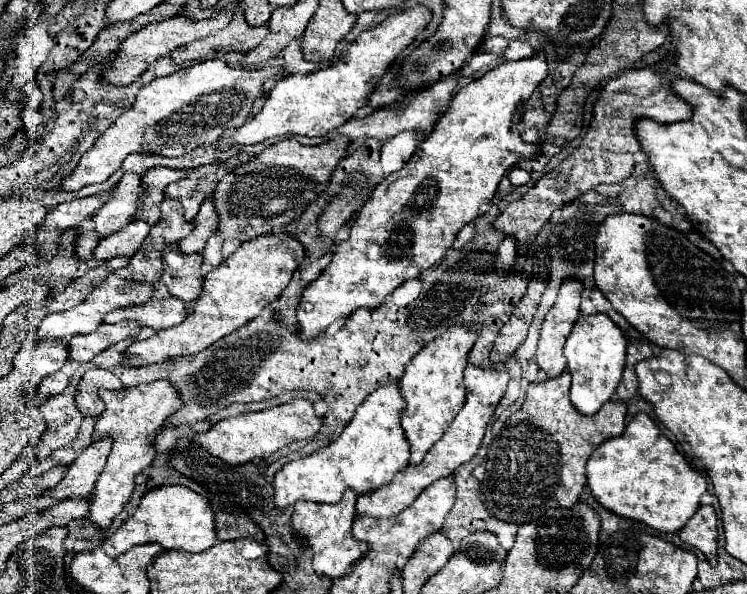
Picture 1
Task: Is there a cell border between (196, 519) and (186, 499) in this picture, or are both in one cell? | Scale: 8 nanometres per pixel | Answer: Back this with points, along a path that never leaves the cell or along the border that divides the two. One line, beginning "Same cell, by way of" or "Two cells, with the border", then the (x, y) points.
Same cell, by way of (193, 507)

